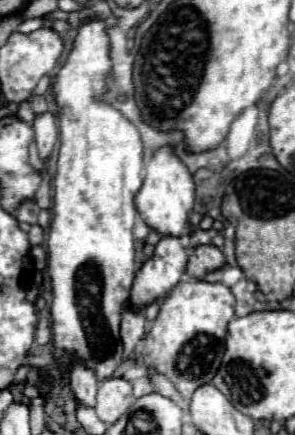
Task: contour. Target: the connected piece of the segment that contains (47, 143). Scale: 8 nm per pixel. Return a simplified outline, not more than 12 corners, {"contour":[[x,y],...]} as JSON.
{"contour":[[54,114],[36,116],[34,132],[40,158],[52,156],[58,130]]}

